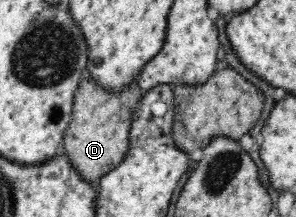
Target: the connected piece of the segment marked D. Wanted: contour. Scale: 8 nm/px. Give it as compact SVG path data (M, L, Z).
M88 76L81 80L73 101L71 121L64 134L61 151L72 162L72 168L85 181L98 185L100 178L122 163L128 151L128 135L132 113L143 93L137 83L119 92L106 92Z

